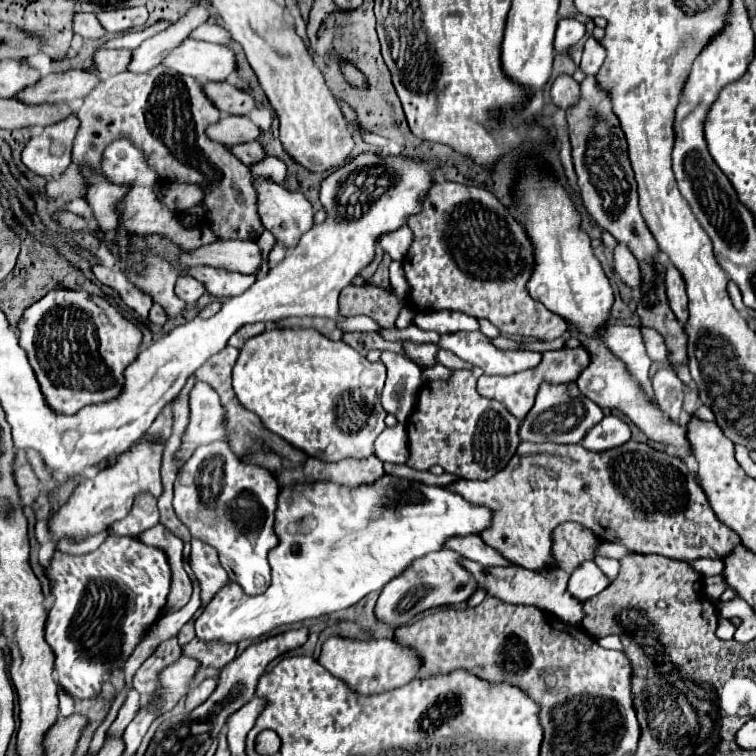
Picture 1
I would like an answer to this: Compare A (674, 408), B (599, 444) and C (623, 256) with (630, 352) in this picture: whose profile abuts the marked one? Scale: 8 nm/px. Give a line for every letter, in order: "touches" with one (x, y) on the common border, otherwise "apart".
A: touches (653, 391)
B: apart
C: apart

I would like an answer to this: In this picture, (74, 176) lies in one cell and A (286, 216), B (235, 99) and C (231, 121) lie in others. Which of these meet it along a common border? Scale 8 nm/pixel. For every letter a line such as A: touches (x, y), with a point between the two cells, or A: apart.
A: touches (256, 204)
B: touches (209, 98)
C: touches (212, 138)

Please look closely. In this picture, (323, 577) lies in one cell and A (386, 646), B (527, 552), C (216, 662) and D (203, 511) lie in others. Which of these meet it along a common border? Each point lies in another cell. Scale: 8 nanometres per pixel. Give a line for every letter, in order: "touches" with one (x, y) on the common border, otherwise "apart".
A: apart
B: touches (475, 504)
C: touches (215, 640)
D: touches (268, 556)

